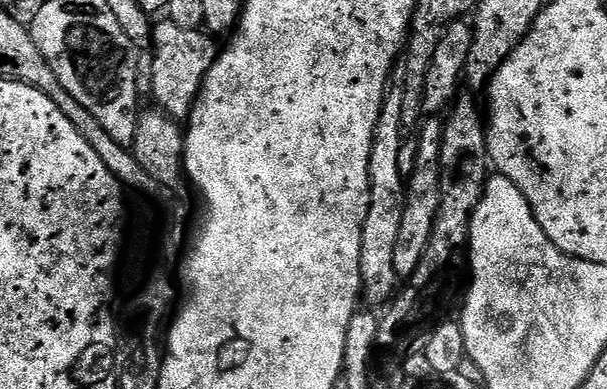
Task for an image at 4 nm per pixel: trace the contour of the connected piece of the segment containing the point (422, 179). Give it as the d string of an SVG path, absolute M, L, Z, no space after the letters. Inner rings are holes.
M429 122L420 127L425 139L416 139L417 156L415 152L415 169L412 171L409 186L407 182L407 202L409 207L401 210L401 223L399 224L399 236L395 244L395 272L398 279L413 278L421 257L425 254L425 248L433 238L433 225L437 222L437 207L441 201L441 183L439 181L438 163L441 160L441 128L442 123Z

